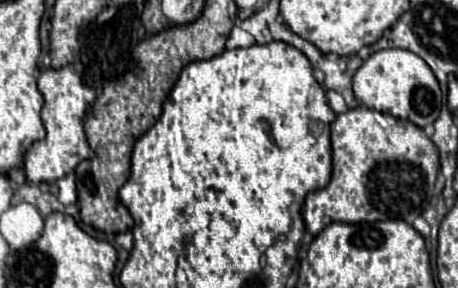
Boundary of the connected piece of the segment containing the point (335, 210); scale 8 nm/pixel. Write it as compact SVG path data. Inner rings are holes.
M358 106L338 114L330 124L332 180L326 188L310 192L302 206L302 218L310 234L318 234L330 222L376 222L398 218L412 224L434 196L440 170L438 148L424 130L408 120Z

